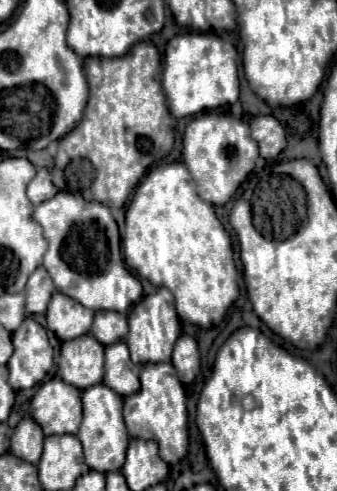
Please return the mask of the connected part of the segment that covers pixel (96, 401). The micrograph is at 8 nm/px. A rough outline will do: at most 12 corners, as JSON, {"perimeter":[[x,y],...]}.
{"perimeter":[[98,384],[82,390],[78,438],[86,464],[120,470],[128,432],[122,396]]}

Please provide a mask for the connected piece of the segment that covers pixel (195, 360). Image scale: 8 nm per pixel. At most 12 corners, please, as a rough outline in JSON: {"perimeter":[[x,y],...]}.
{"perimeter":[[182,334],[174,346],[172,364],[182,384],[200,372],[198,344]]}

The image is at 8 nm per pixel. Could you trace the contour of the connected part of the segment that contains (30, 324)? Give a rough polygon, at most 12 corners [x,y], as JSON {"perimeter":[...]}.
{"perimeter":[[26,318],[6,364],[14,390],[32,388],[54,364],[46,330]]}

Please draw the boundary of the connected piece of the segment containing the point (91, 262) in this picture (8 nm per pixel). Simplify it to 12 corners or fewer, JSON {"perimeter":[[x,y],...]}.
{"perimeter":[[58,192],[32,218],[42,264],[90,310],[128,312],[140,280],[108,206]]}

